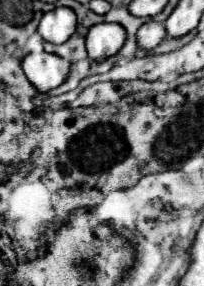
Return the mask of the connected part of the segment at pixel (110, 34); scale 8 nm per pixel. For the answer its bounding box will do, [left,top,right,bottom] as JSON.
[85,23,125,61]

